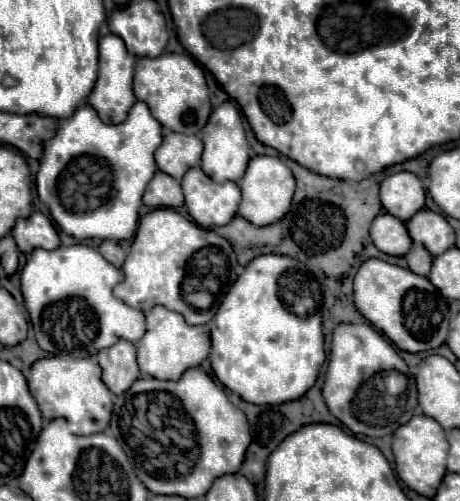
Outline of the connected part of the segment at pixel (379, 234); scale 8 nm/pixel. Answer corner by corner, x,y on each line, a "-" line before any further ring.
385,211
373,219
369,233
371,233
373,245
387,255
403,257
413,245
411,237
407,235
405,225
393,215
387,215

